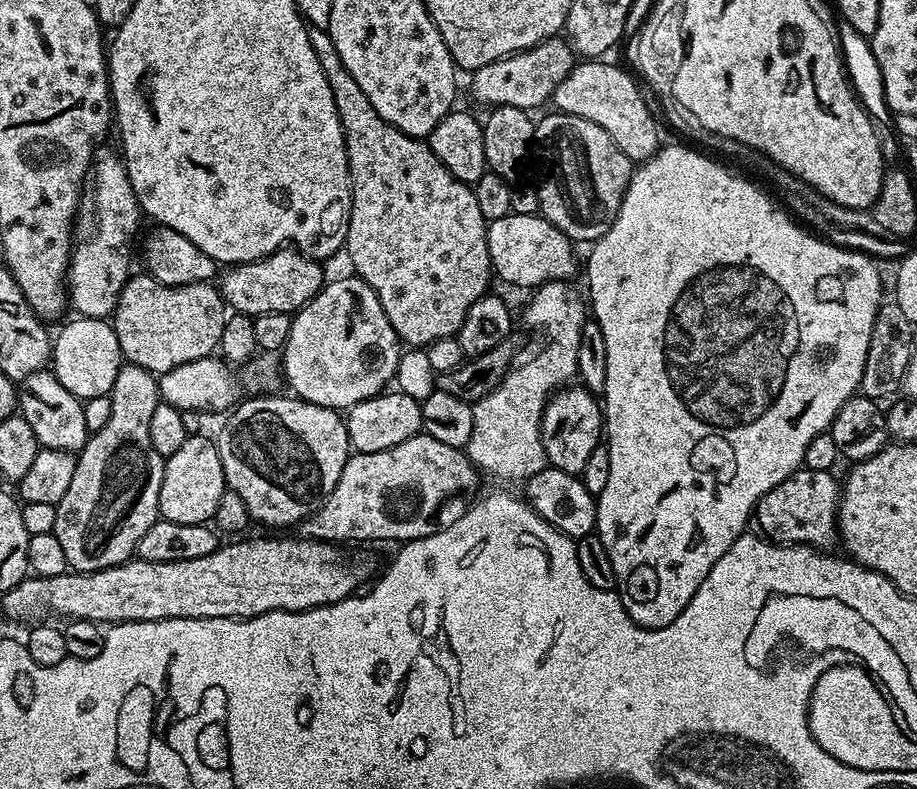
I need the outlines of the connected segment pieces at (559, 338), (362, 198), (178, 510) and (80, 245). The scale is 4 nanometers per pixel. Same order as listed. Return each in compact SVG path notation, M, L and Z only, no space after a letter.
M555 280L541 284L531 293L532 301L524 308L524 320L548 339L544 349L534 353L525 364L517 363L509 368L493 392L472 404L474 430L470 434L466 455L481 473L489 472L500 480L524 482L546 466L544 447L540 441L542 414L549 396L576 376L578 338L586 319L586 304L581 289L579 292L574 285Z
M309 27L308 37L314 46L314 54L318 54L322 74L326 74L326 82L330 82L330 90L334 94L334 106L338 106L338 118L344 131L348 173L352 179L352 213L348 223L348 239L346 241L346 253L348 252L348 260L352 263L351 271L372 287L378 302L382 302L382 310L386 314L386 318L390 318L390 326L394 326L397 337L405 345L427 346L433 344L438 338L455 336L456 331L462 326L462 318L466 318L466 310L470 310L470 306L474 306L474 302L478 302L478 298L485 296L489 291L488 283L494 280L490 250L488 249L488 221L484 219L482 209L478 206L478 198L473 185L458 182L458 178L454 178L454 174L450 174L450 170L446 170L446 166L442 166L442 162L432 153L431 148L423 139L402 134L402 130L398 130L394 126L390 126L390 122L378 118L378 110L374 110L374 106L370 106L370 98L366 98L366 94L362 94L362 90L358 90L358 82L354 82L354 78L350 78L346 66L342 66L342 58L338 58L338 54L334 50L334 42L326 30Z
M189 436L182 447L164 461L160 516L170 522L208 524L214 510L218 510L218 498L222 498L225 491L222 458L218 458L215 443L207 436Z
M101 151L95 157L94 167L90 173L90 191L82 204L82 215L74 224L74 247L72 259L68 261L66 291L71 307L81 317L111 317L116 310L116 303L122 294L122 286L130 275L128 267L132 264L132 239L140 228L142 213L140 203L130 186L128 169L119 155Z

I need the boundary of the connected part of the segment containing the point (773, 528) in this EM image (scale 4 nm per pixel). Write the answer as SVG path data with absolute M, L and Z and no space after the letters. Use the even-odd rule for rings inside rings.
M801 467L790 478L778 482L774 490L770 490L763 498L756 503L754 513L754 524L757 524L759 531L774 544L806 544L809 548L821 550L832 550L838 544L838 513L840 510L840 493L842 484L839 479L835 480L832 472L822 470L810 470Z

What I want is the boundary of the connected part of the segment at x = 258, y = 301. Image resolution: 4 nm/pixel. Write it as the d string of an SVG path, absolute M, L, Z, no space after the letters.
M281 250L271 252L269 256L263 256L261 260L251 260L249 264L238 264L227 269L224 281L218 284L220 295L223 296L225 305L233 313L241 316L257 316L258 314L270 314L271 312L286 312L295 314L300 307L314 294L318 294L320 289L326 283L326 275L322 269L321 261L312 259L311 256L305 256L302 252L295 250Z

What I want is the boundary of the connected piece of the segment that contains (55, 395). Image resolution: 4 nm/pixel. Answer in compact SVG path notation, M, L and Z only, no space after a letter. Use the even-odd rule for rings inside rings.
M51 370L32 372L22 381L23 391L18 396L18 412L30 422L34 438L41 448L79 453L90 435L82 401L70 394Z

